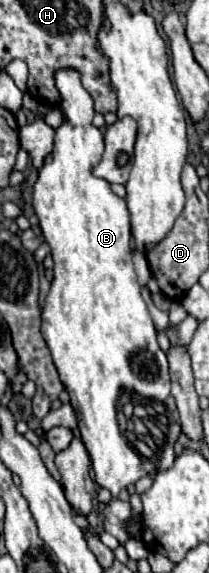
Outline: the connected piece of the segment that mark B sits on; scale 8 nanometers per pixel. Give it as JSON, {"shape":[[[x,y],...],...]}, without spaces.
{"shape":[[[58,70],[54,78],[56,88],[62,96],[58,108],[64,114],[64,124],[56,130],[52,162],[44,164],[44,168],[40,170],[32,194],[32,206],[40,220],[40,230],[44,234],[44,240],[50,244],[54,258],[54,280],[42,310],[42,334],[52,354],[60,382],[70,394],[70,404],[78,416],[78,430],[92,460],[94,482],[100,488],[110,490],[112,498],[118,498],[120,490],[134,486],[142,476],[156,470],[150,460],[142,460],[142,456],[138,456],[138,452],[130,448],[126,436],[122,436],[118,428],[116,404],[120,394],[124,390],[130,390],[144,398],[160,400],[168,408],[170,422],[174,422],[174,442],[178,440],[182,428],[174,398],[170,394],[168,360],[156,342],[156,328],[152,324],[148,306],[140,294],[140,284],[136,280],[136,272],[132,266],[132,234],[126,200],[118,198],[110,190],[110,184],[106,180],[96,178],[92,174],[96,164],[102,160],[104,152],[102,132],[96,126],[92,126],[94,100],[82,88],[78,72]]]}

